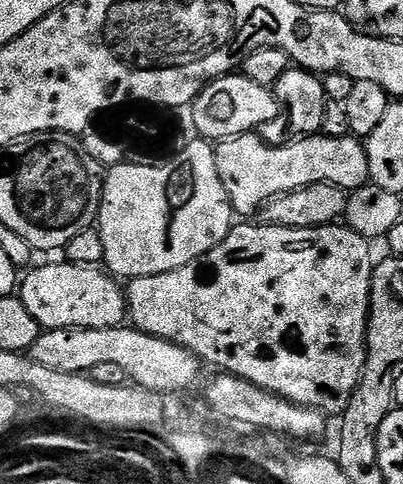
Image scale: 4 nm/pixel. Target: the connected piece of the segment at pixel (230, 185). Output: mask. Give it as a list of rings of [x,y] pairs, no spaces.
[[[250,134],[247,136],[236,136],[230,140],[222,140],[216,145],[215,148],[215,166],[219,170],[219,178],[223,178],[223,186],[227,190],[229,195],[229,201],[233,207],[234,213],[241,218],[249,218],[253,211],[260,209],[262,205],[273,199],[275,196],[282,196],[288,192],[293,192],[296,188],[306,188],[312,184],[334,184],[337,188],[343,188],[346,190],[352,190],[355,188],[366,187],[370,183],[369,167],[367,166],[367,154],[365,153],[365,145],[360,139],[354,138],[352,135],[340,136],[339,138],[331,138],[330,136],[316,135],[306,136],[304,138],[294,139],[292,142],[286,142],[284,144],[278,144],[276,146],[272,144],[266,144],[261,139],[260,135]]]

